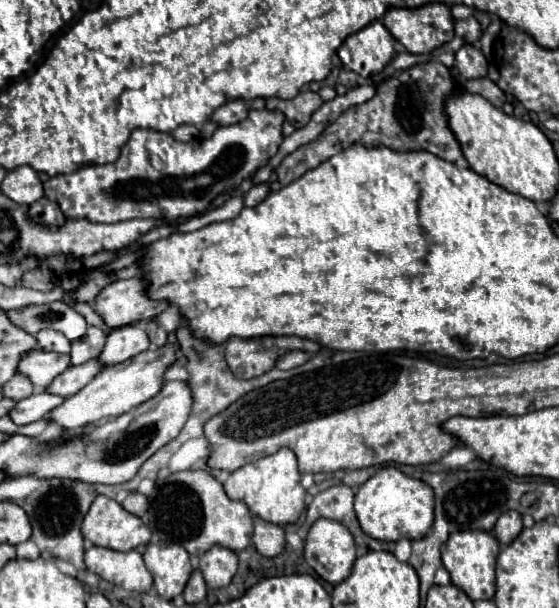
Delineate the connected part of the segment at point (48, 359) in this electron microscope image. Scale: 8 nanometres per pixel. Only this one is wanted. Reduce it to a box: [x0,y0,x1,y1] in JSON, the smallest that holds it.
[19,350,71,392]

